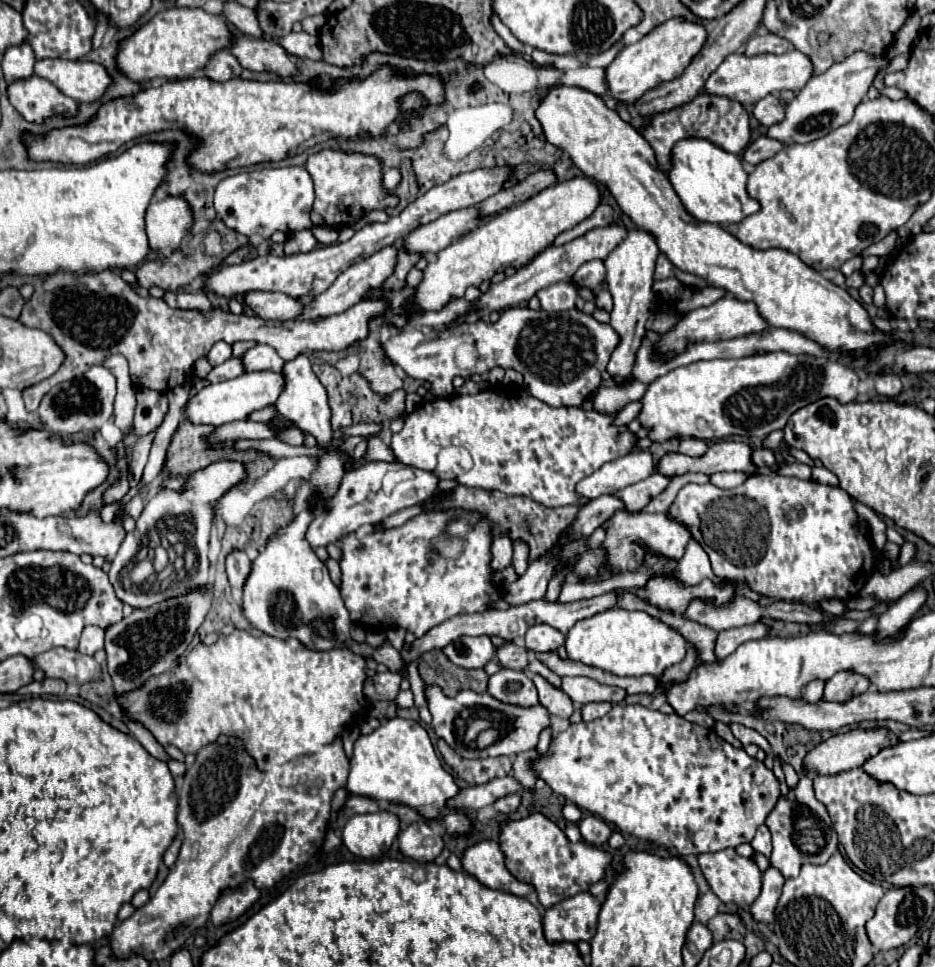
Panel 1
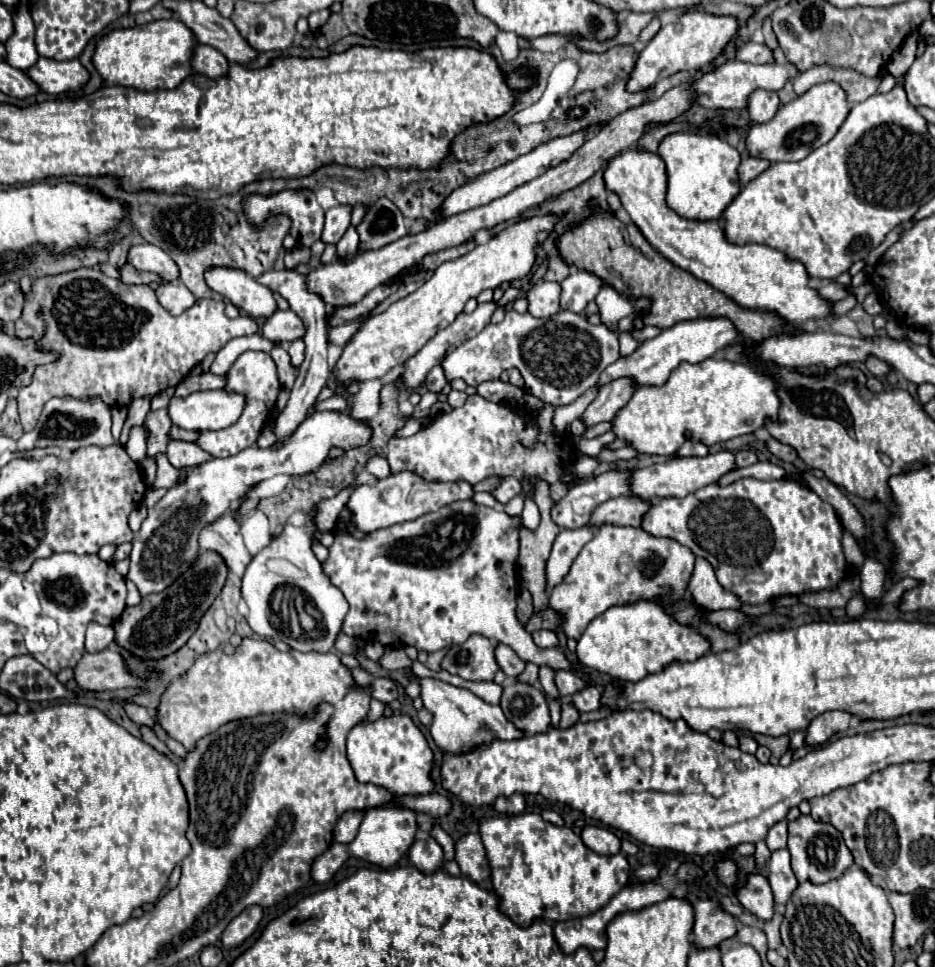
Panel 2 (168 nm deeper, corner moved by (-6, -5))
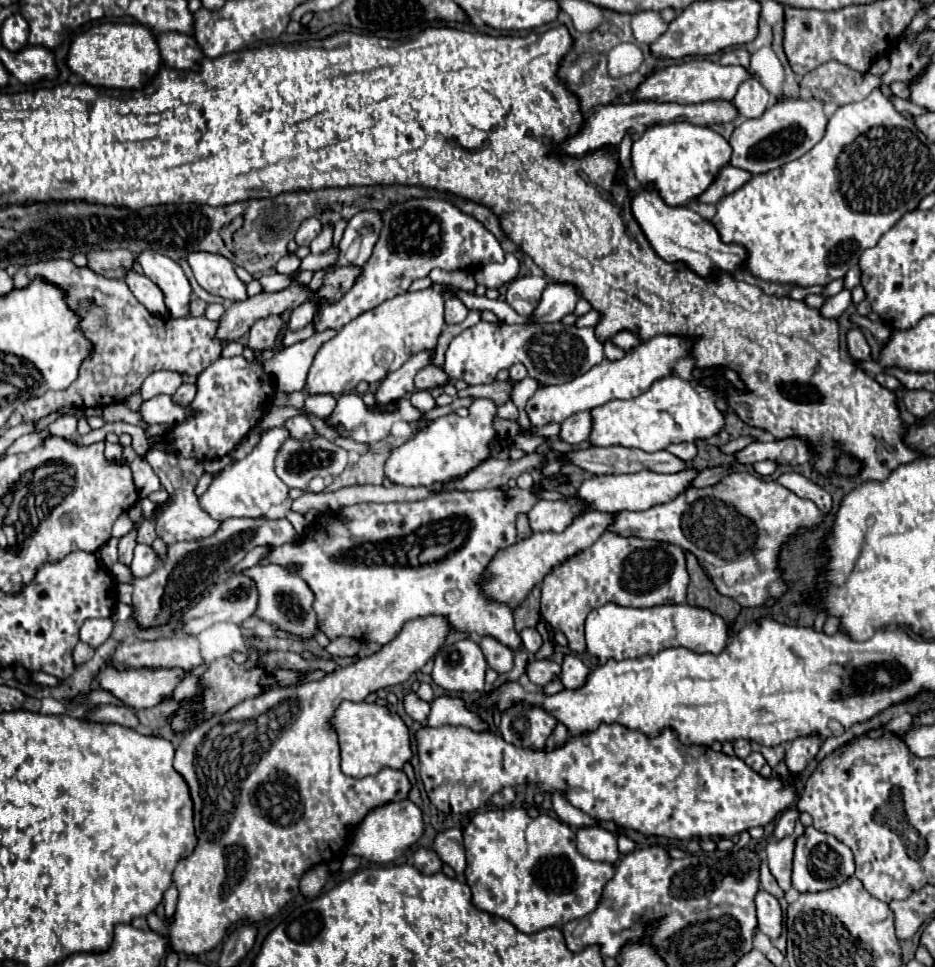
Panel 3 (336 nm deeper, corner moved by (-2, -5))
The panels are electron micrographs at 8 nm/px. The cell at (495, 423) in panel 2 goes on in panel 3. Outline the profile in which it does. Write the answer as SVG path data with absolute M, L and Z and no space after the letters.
M476 399L466 417L458 417L456 413L434 419L428 427L420 429L414 437L410 437L404 445L394 447L386 461L386 477L404 487L430 487L434 481L454 479L456 475L466 475L472 467L478 467L482 461L490 457L490 447L498 439L498 431L494 429L496 405L492 399Z

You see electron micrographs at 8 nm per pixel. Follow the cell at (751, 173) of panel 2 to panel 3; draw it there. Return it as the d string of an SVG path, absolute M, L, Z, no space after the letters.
M726 165L720 175L716 177L716 183L712 183L712 187L708 187L708 191L700 197L702 203L718 203L722 197L734 193L736 189L740 189L748 179L752 177L750 171Z

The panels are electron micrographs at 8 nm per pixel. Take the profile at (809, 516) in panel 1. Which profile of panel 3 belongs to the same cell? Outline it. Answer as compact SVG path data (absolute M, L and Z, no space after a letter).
M736 471L726 475L712 487L688 487L688 491L684 491L670 503L654 505L646 511L620 511L616 513L616 523L610 527L610 531L616 531L624 537L634 535L640 539L674 543L684 551L694 553L698 563L706 569L708 579L714 583L718 593L732 597L742 607L760 607L766 599L780 597L782 593L786 593L788 583L782 579L782 569L778 567L782 547L796 537L800 527L816 527L818 523L822 523L822 511L812 501L800 499L796 493L792 493L776 481Z

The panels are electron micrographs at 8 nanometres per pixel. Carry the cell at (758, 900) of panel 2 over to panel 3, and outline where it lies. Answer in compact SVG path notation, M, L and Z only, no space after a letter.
M760 889L756 893L754 903L756 903L756 915L758 915L758 929L766 933L770 939L778 939L782 931L782 909L778 899L768 891Z

